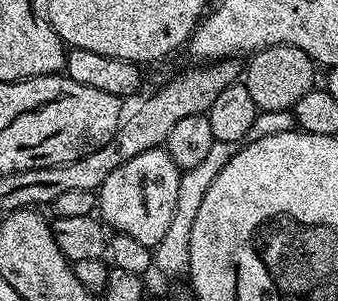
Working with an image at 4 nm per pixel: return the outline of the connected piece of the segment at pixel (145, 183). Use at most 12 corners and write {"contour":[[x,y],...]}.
{"contour":[[140,152],[98,187],[111,231],[153,248],[172,225],[180,171]]}

